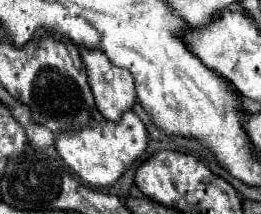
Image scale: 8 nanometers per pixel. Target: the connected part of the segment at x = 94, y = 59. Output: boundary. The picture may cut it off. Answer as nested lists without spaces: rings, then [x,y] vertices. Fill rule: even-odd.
[[[81,47],[79,53],[87,69],[87,79],[97,109],[105,119],[117,121],[121,113],[131,111],[137,101],[131,73],[109,63],[107,55],[101,51],[85,51],[85,47]]]

